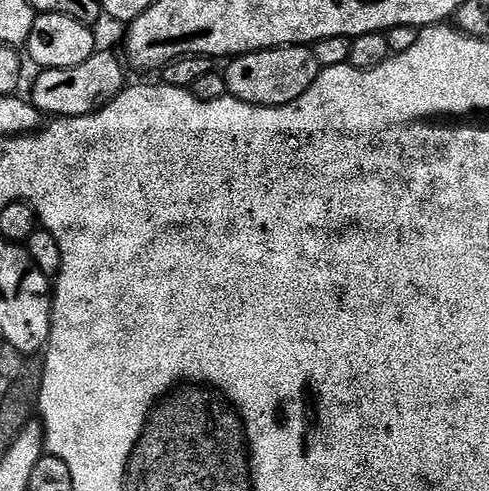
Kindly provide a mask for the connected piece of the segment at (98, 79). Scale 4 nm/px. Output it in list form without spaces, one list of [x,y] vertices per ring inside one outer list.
[[[96,50],[89,61],[73,65],[69,69],[43,69],[38,72],[35,84],[31,87],[30,102],[40,109],[51,107],[51,115],[76,119],[90,115],[99,110],[105,103],[111,102],[120,91],[124,90],[123,67],[125,63],[111,51]]]

